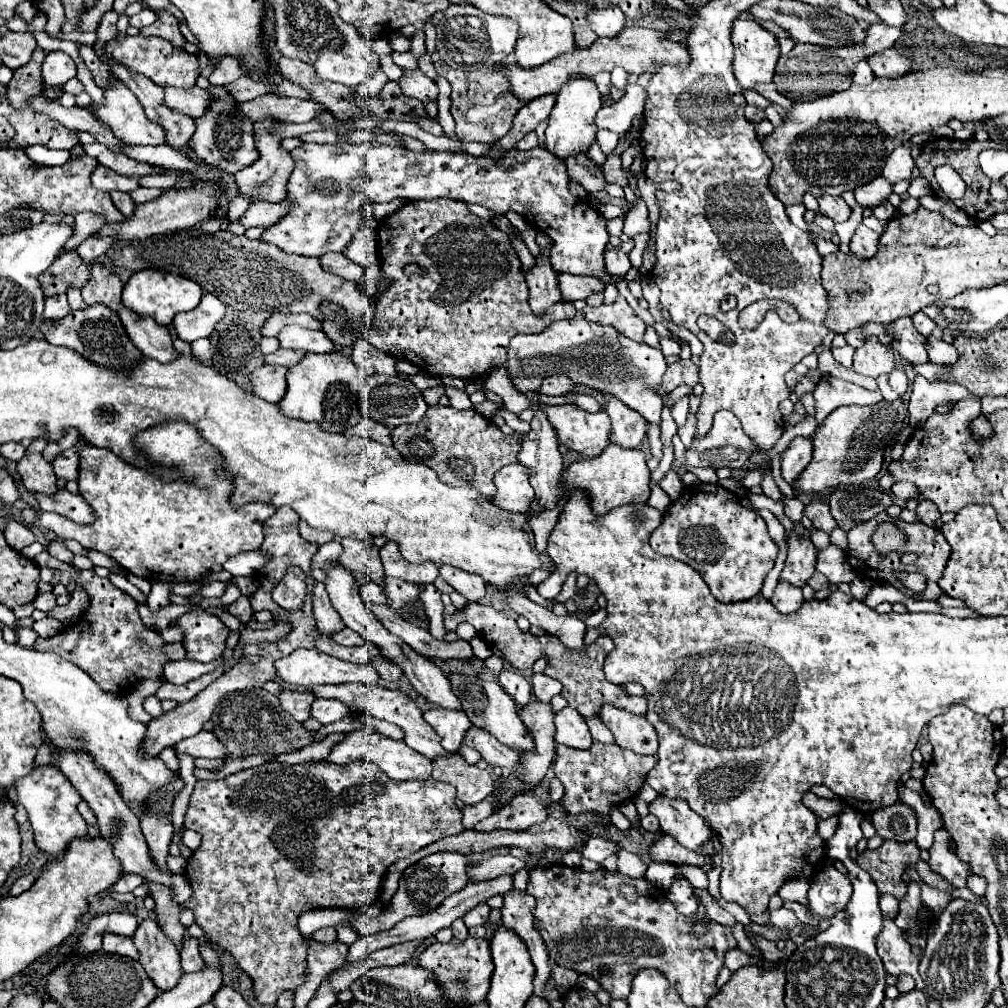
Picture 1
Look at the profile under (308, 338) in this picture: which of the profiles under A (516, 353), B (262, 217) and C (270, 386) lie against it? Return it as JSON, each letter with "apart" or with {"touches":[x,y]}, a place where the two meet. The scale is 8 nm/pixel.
{"A":"apart","B":"apart","C":"apart"}

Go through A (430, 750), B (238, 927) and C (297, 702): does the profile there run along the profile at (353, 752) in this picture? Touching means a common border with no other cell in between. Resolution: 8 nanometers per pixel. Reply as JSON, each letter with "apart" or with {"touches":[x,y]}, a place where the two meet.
{"A":{"touches":[417,751]},"B":{"touches":[395,778]},"C":"apart"}

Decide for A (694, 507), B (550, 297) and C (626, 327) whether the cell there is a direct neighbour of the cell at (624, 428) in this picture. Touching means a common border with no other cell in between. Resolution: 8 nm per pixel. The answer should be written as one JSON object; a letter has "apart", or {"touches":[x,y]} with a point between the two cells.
{"A":"apart","B":"apart","C":"apart"}

